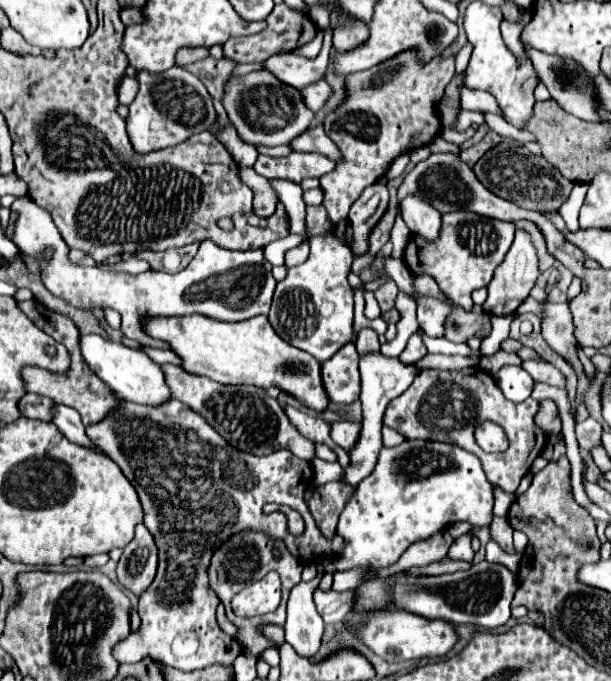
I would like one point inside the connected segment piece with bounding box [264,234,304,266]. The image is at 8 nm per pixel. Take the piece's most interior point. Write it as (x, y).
(274, 253)

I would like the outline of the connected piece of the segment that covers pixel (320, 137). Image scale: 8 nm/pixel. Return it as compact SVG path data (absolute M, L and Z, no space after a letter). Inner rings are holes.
M316 126L314 130L306 130L302 136L292 140L292 148L296 152L318 152L324 154L326 158L330 158L332 162L338 162L342 158L340 150L336 148L336 144L326 136L322 126Z

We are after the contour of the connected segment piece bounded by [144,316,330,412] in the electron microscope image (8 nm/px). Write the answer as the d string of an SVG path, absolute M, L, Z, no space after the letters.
M178 316L178 318L150 318L144 328L152 338L166 340L172 350L184 360L182 368L192 374L208 376L220 384L254 384L260 388L276 386L292 394L300 404L314 412L324 412L330 404L320 368L322 364L304 350L284 342L266 316L256 316L242 322L218 322L206 316Z

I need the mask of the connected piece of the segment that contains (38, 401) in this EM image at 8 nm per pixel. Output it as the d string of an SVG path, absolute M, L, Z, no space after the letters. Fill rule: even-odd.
M26 394L22 398L22 414L26 418L34 418L34 420L42 420L42 422L52 422L54 416L54 408L56 404L52 400L46 400L44 396L38 394Z

